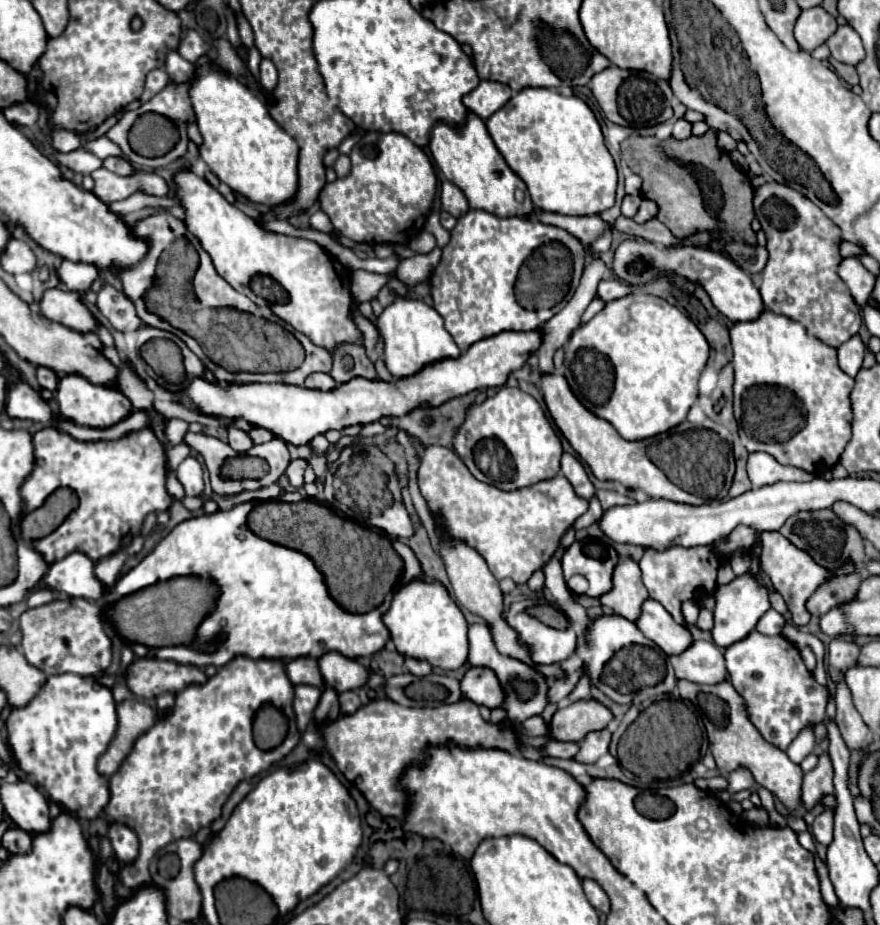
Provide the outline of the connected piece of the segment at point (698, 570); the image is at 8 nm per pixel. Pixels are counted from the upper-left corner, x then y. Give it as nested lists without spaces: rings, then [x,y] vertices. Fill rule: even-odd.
[[[695,546],[695,548],[669,548],[665,552],[645,550],[639,568],[643,572],[643,584],[649,590],[649,596],[663,604],[663,608],[679,622],[685,624],[681,616],[681,604],[685,600],[695,600],[697,597],[712,595],[717,588],[717,568],[721,566],[723,558],[713,556],[711,546]]]

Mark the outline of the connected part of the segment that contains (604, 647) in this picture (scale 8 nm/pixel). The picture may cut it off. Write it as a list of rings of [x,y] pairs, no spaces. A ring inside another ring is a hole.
[[[601,616],[579,638],[579,656],[587,666],[593,684],[599,684],[603,666],[625,644],[649,644],[641,630],[621,616]]]

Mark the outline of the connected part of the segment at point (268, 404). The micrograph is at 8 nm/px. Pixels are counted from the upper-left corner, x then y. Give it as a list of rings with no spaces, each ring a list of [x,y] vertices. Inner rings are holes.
[[[541,330],[529,332],[505,332],[493,338],[485,338],[475,342],[467,352],[459,358],[441,360],[425,366],[419,374],[411,378],[401,378],[397,384],[381,382],[381,380],[365,380],[353,378],[347,384],[337,386],[331,392],[309,390],[301,386],[289,384],[243,384],[223,388],[221,384],[211,384],[203,378],[189,380],[187,388],[179,392],[181,404],[187,408],[197,408],[209,416],[219,418],[245,418],[253,426],[273,430],[273,434],[289,444],[309,444],[317,434],[325,434],[327,430],[347,428],[353,424],[369,424],[377,422],[383,416],[405,416],[413,408],[421,404],[441,406],[449,398],[491,386],[503,386],[511,372],[519,370],[531,354],[543,342]]]

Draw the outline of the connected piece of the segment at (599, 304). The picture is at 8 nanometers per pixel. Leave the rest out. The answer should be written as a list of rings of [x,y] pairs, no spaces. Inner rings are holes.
[[[595,298],[589,306],[587,306],[587,310],[583,312],[583,316],[581,316],[581,324],[585,324],[585,322],[589,322],[597,312],[601,312],[603,310],[603,306],[605,306],[605,300],[601,300],[601,298]]]

